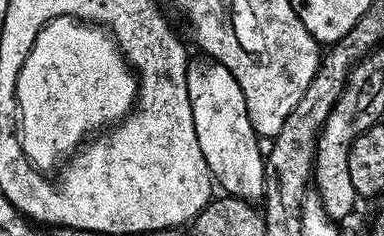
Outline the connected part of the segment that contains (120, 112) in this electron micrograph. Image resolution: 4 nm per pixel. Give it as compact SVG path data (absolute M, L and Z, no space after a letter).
M61 16L36 34L36 42L20 66L16 98L22 149L30 165L46 174L73 156L87 138L109 129L132 111L138 99L138 77L105 28Z

